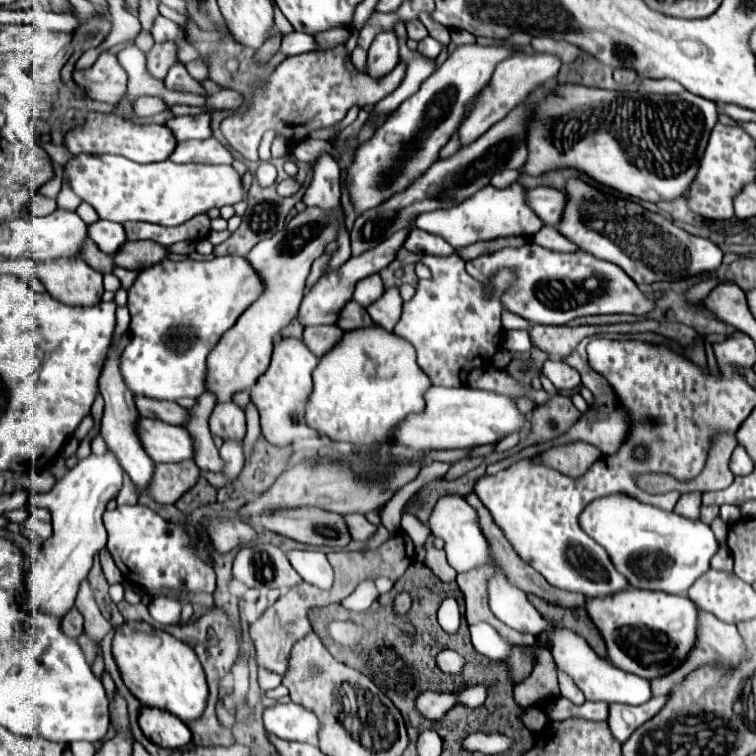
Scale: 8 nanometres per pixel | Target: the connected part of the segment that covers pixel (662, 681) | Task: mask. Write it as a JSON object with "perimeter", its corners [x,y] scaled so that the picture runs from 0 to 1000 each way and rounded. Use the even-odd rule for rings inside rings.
{"perimeter":[[[923,807],[921,841],[923,841],[923,847],[918,849],[918,857],[913,860],[910,870],[907,870],[894,886],[889,886],[889,889],[881,892],[881,894],[873,894],[873,897],[860,899],[862,921],[881,921],[881,918],[886,918],[886,913],[892,910],[892,905],[902,902],[905,894],[910,894],[915,886],[921,886],[921,884],[926,884],[926,881],[931,881],[931,878],[937,878],[937,876],[952,876],[952,878],[960,878],[960,881],[974,881],[979,873],[987,870],[987,857],[981,854],[981,844],[976,841],[974,828],[971,828],[971,825],[952,823],[952,820],[944,817],[944,812],[939,812],[939,810]]]}

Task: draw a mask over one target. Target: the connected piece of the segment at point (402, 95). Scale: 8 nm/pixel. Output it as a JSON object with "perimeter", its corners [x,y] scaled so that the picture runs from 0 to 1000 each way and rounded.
{"perimeter":[[[526,29],[521,34],[521,45],[526,48],[526,56],[529,56],[529,79],[540,82],[540,93],[537,93],[537,101],[532,106],[532,111],[511,130],[505,130],[505,135],[497,138],[495,148],[489,151],[489,159],[500,151],[508,151],[508,148],[521,148],[537,130],[542,130],[553,116],[556,111],[577,93],[577,82],[569,79],[569,77],[561,77],[556,69],[545,69],[540,61],[537,61],[537,53],[540,53],[540,45],[537,45],[537,34],[534,29]]]}

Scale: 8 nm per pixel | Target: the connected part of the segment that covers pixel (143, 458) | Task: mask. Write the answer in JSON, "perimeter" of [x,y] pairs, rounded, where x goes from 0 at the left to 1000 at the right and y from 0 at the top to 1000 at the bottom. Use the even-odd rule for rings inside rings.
{"perimeter":[[[161,442],[161,447],[156,447],[156,450],[148,452],[148,460],[143,466],[138,489],[132,495],[132,519],[135,519],[138,532],[140,532],[138,550],[135,550],[135,563],[132,563],[132,574],[135,574],[143,595],[153,603],[156,614],[161,616],[161,622],[175,632],[175,638],[183,643],[183,648],[190,651],[193,643],[198,640],[201,627],[204,627],[204,611],[190,598],[190,593],[188,593],[188,587],[183,582],[183,574],[180,574],[180,566],[177,566],[180,556],[183,556],[183,542],[177,537],[177,524],[169,516],[167,505],[161,503],[161,492],[159,492],[159,471],[161,471],[164,460],[169,458],[169,452],[172,452],[169,442]]]}

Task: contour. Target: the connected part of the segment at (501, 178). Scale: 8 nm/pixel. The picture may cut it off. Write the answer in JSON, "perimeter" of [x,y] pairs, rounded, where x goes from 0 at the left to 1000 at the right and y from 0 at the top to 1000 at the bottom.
{"perimeter":[[[667,225],[667,228],[659,228],[659,230],[651,235],[648,243],[656,246],[656,249],[669,249],[669,246],[675,246],[677,241],[683,241],[685,233],[688,233],[685,225]]]}

